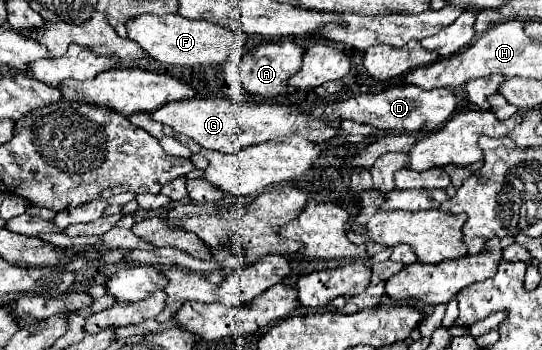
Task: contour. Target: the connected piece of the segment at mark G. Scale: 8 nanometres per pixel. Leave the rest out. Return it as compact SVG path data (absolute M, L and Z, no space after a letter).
M190 98L190 100L180 100L180 102L168 102L156 112L152 112L150 118L164 126L170 126L176 134L184 134L192 138L202 148L218 150L224 154L238 152L250 144L274 140L290 132L298 132L316 144L326 142L334 138L336 134L336 130L328 122L316 120L312 116L304 116L296 108L276 106L276 104L242 104L242 102L232 102L226 98Z

